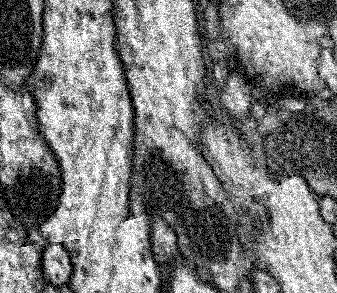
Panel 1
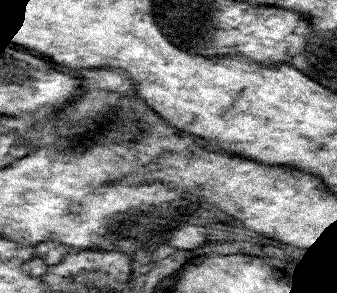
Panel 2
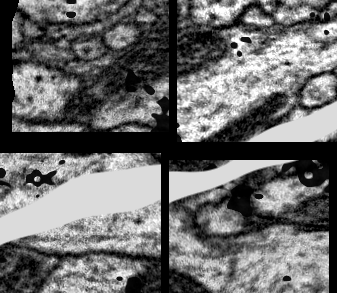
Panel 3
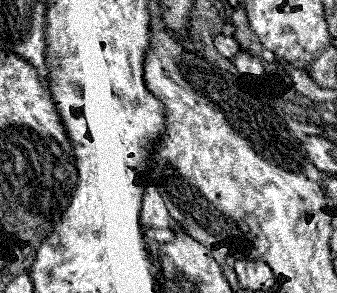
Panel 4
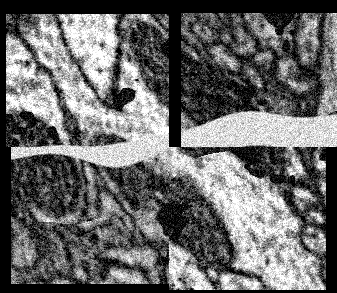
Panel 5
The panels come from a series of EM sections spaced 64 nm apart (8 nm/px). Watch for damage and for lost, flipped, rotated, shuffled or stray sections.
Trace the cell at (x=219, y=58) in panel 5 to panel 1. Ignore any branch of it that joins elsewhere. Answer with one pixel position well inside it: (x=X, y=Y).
(x=237, y=99)

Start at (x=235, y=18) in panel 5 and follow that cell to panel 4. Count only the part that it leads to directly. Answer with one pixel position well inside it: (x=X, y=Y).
(x=246, y=37)

